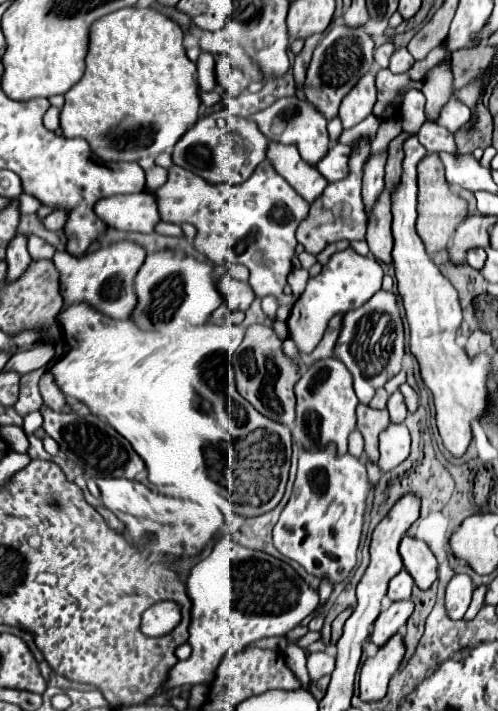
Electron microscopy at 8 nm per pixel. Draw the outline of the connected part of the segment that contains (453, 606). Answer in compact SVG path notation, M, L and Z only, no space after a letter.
M455 574L447 586L445 594L445 608L453 620L461 620L471 602L473 584L467 574Z

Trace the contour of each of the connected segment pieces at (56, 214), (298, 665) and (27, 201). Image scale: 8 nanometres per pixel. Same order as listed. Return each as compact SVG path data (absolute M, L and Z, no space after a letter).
M56 210L43 219L43 226L51 231L62 229L67 221L67 213L64 210Z
M301 624L297 628L293 628L285 638L287 638L287 650L285 650L285 660L287 666L293 670L293 674L299 678L299 682L303 684L303 688L311 686L311 678L307 672L307 654L303 648L297 646L297 640L307 634L307 626Z
M24 193L19 196L19 201L21 215L35 213L41 207L41 203L36 198Z

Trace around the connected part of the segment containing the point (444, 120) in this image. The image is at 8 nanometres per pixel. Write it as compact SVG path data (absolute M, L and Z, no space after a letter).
M451 96L451 100L445 104L445 108L441 110L441 116L437 120L437 124L445 126L449 132L455 132L459 126L463 126L467 120L471 118L471 110L467 106L463 106L455 96Z

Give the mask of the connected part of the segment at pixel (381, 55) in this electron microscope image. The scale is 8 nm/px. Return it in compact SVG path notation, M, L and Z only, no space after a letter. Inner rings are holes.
M391 42L381 44L381 46L375 50L375 64L377 64L379 68L387 68L387 66L389 66L389 58L391 58L393 52L395 52L395 44L391 44Z

